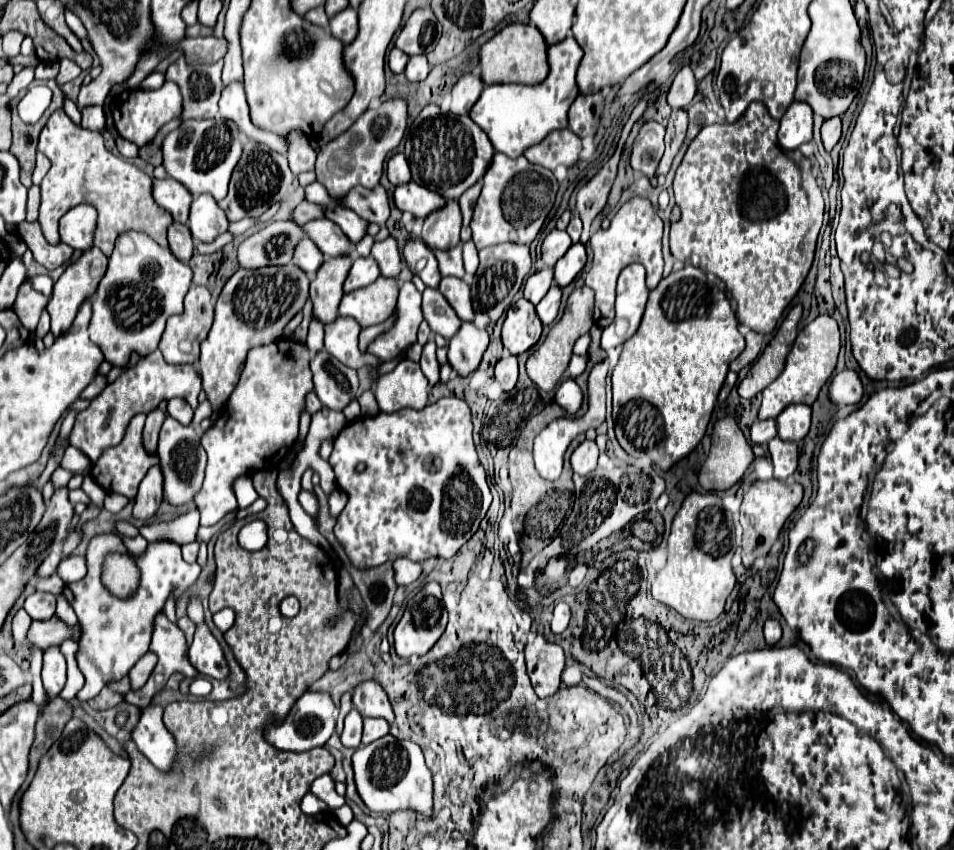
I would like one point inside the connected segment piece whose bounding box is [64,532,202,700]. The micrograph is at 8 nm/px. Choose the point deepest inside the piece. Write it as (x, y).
(115, 633)

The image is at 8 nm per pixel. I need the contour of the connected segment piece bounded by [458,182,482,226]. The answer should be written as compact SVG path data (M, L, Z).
M482 182L474 184L472 188L468 188L462 196L460 196L460 210L462 210L462 218L464 218L464 226L470 224L470 218L472 218L472 210L474 210L474 204L478 200L478 194L480 194L480 188L482 188Z

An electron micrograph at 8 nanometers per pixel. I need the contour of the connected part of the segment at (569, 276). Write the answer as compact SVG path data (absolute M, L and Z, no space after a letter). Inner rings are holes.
M572 244L570 252L566 252L566 256L562 260L558 260L556 268L554 268L554 280L558 282L558 286L568 286L578 272L584 268L586 264L586 248L584 244Z

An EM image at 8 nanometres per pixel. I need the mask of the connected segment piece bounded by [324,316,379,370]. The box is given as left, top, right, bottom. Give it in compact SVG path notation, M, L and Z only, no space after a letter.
M338 316L338 320L334 324L324 326L324 330L326 330L326 334L324 334L326 352L332 354L334 358L338 358L344 366L358 370L362 366L379 364L379 360L375 356L360 352L360 348L358 348L360 326L356 320Z

